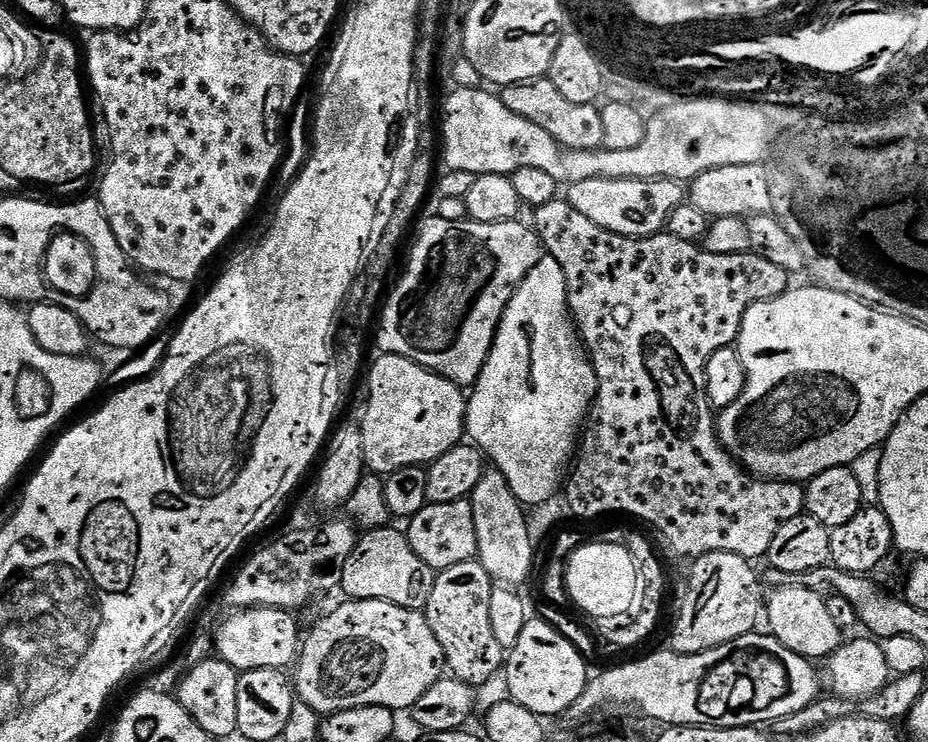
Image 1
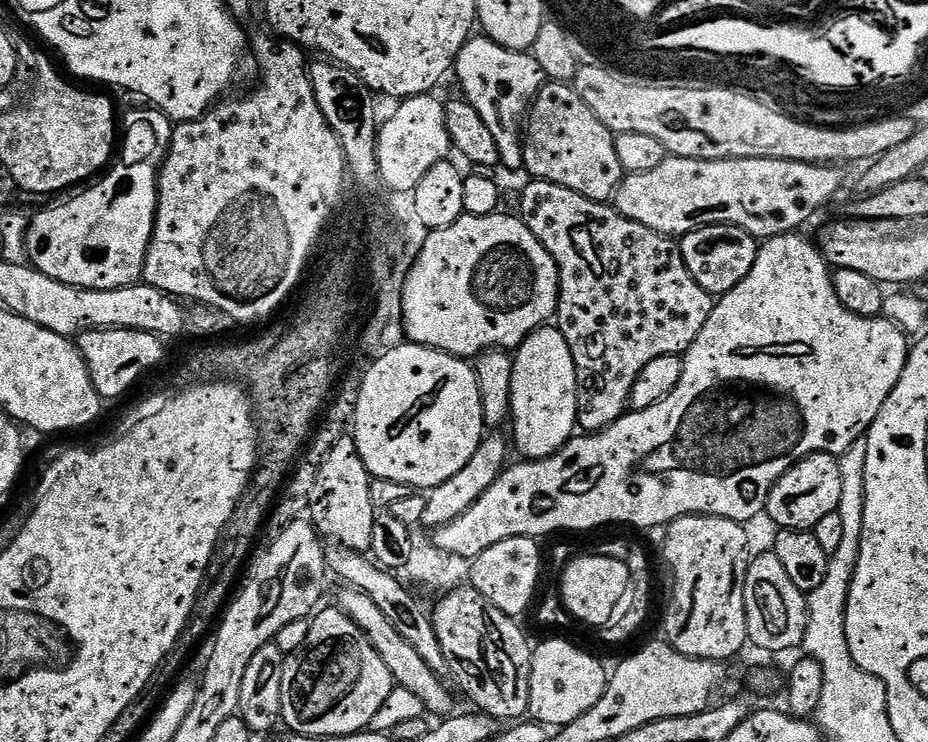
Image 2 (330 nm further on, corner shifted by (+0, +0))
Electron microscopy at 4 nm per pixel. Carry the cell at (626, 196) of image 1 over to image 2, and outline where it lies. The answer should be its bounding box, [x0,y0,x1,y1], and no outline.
[614,155,844,238]

